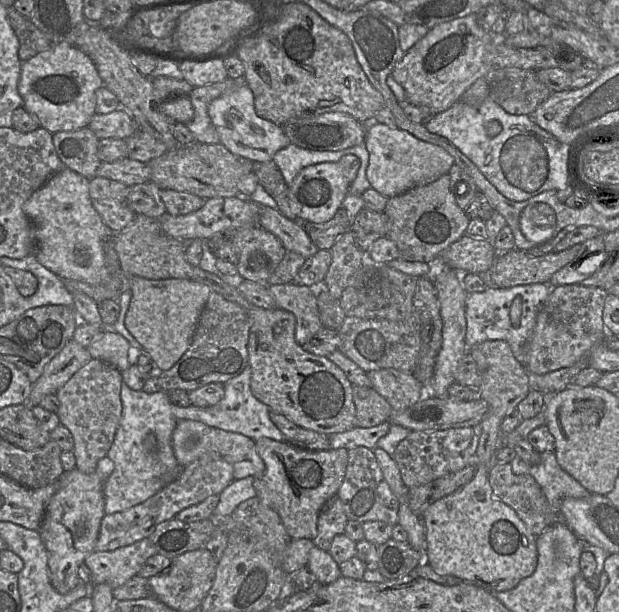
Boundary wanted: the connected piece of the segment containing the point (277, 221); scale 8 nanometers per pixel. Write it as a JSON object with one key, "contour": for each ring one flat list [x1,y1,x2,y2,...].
{"contour":[[258,205,258,208,260,226,273,233,286,251,298,253,307,259,319,250,300,221,287,218,278,208,266,205]]}

